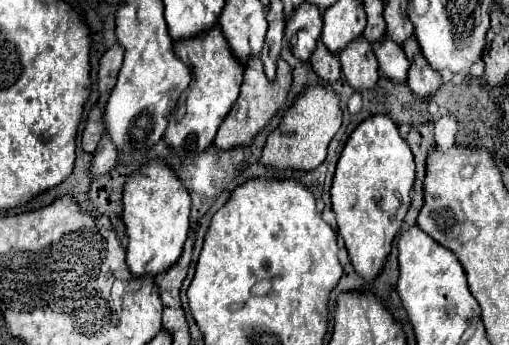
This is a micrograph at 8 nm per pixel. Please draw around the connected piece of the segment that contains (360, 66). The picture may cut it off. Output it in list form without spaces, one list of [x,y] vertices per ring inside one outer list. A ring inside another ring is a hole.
[[[363,36],[349,42],[349,46],[339,52],[339,60],[347,82],[355,90],[369,90],[375,86],[379,78],[379,62],[373,54],[373,46]]]

